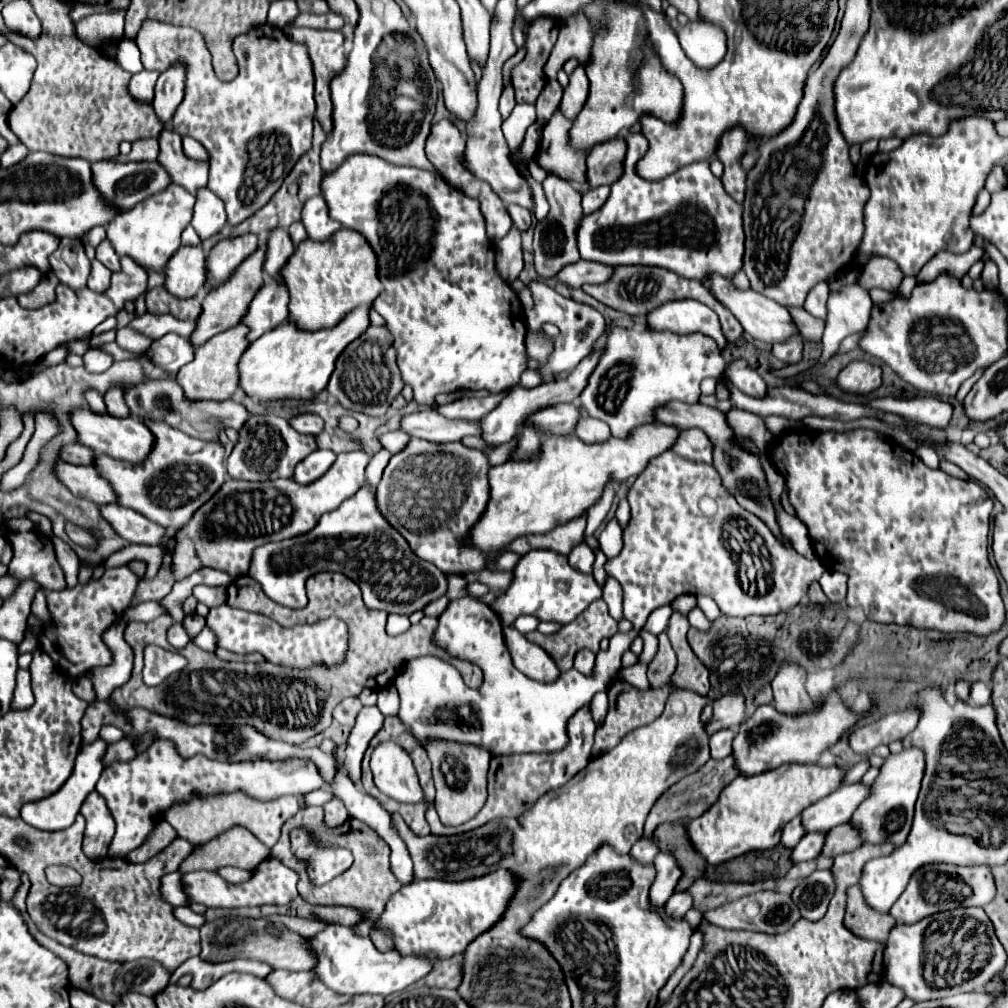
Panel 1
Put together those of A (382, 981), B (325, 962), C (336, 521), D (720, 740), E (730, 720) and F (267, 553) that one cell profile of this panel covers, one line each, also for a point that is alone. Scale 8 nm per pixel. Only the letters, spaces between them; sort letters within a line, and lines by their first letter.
A B
C F
D
E

